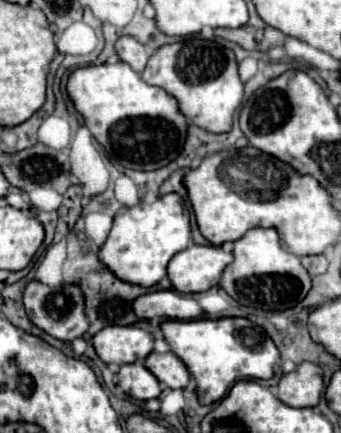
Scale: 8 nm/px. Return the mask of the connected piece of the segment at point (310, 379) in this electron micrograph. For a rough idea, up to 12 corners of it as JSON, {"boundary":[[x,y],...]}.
{"boundary":[[305,361],[281,377],[277,397],[289,407],[315,407],[323,371]]}

